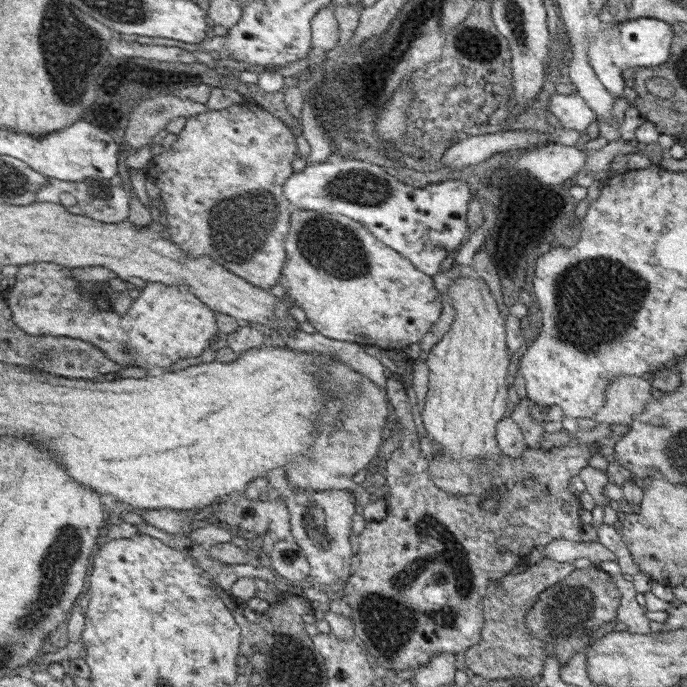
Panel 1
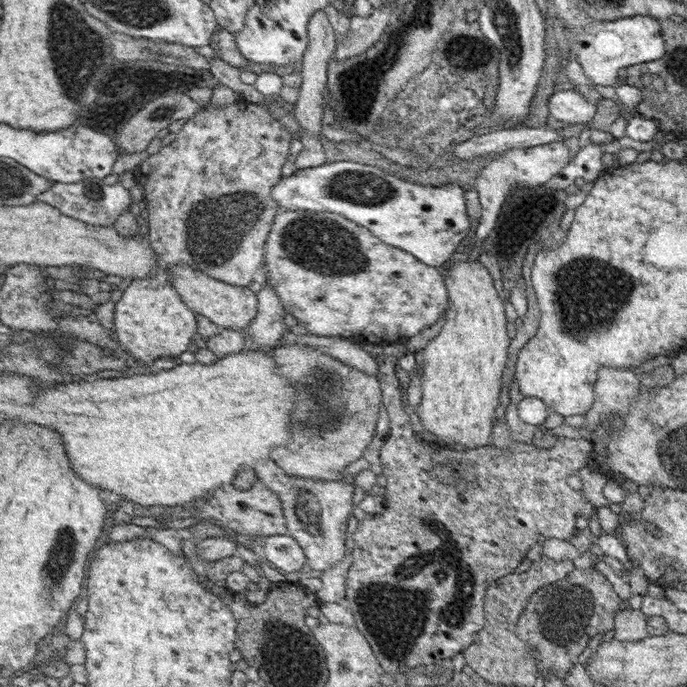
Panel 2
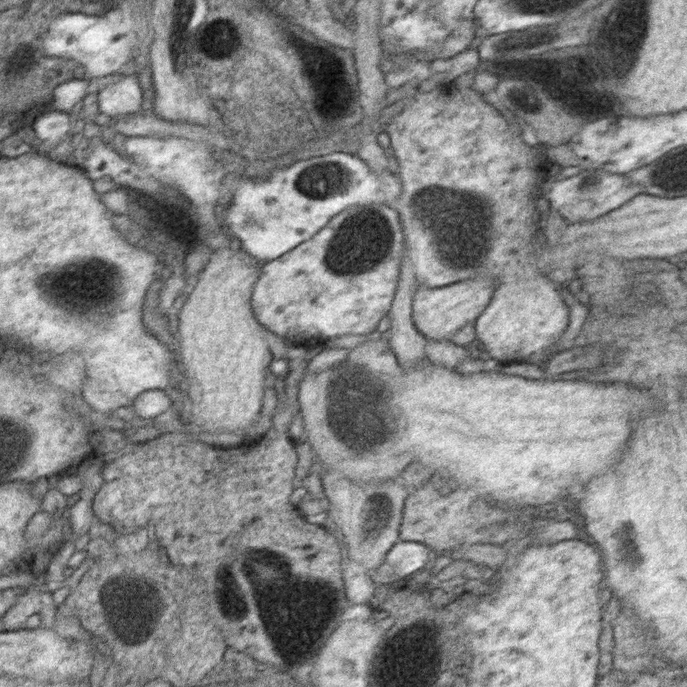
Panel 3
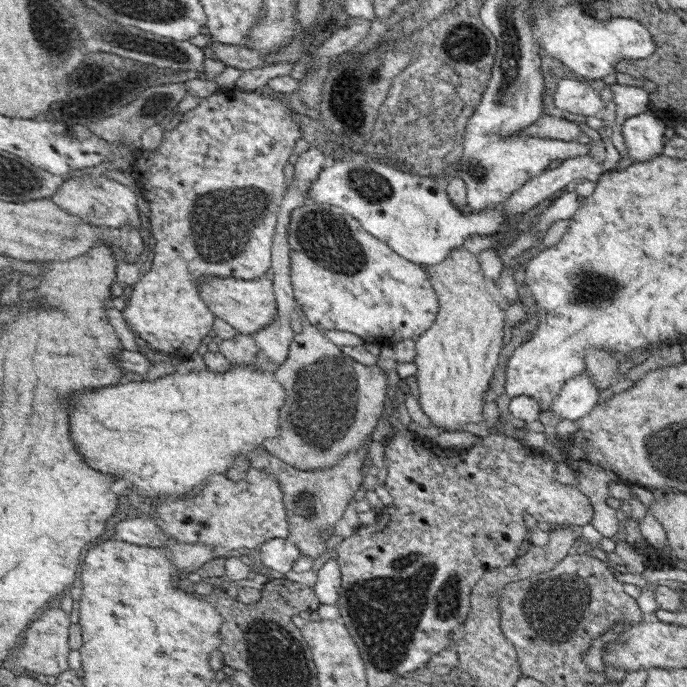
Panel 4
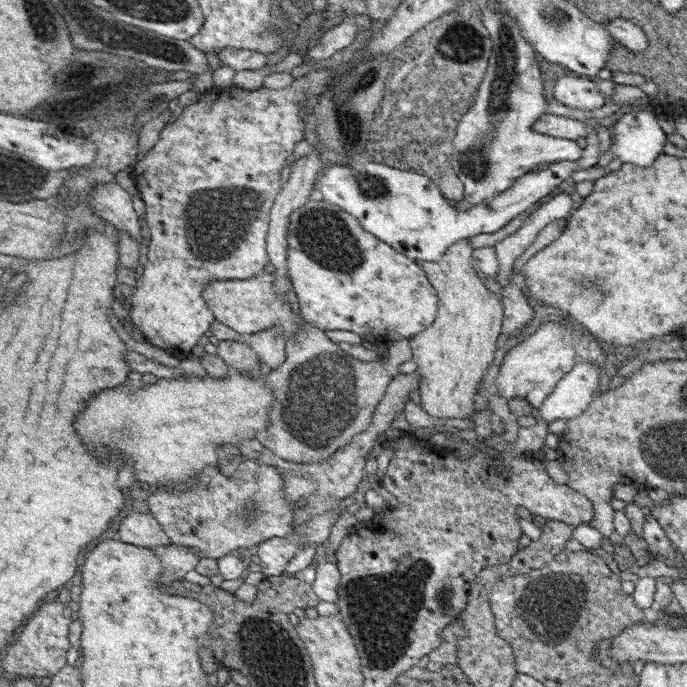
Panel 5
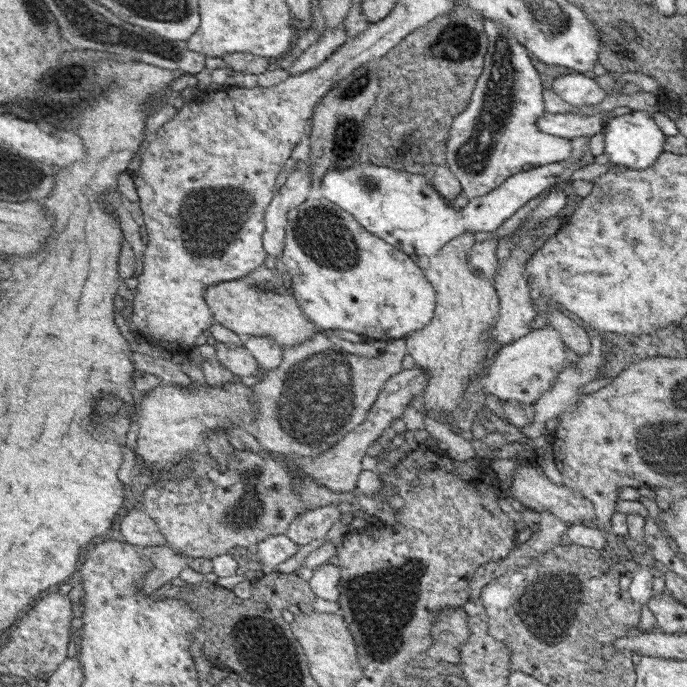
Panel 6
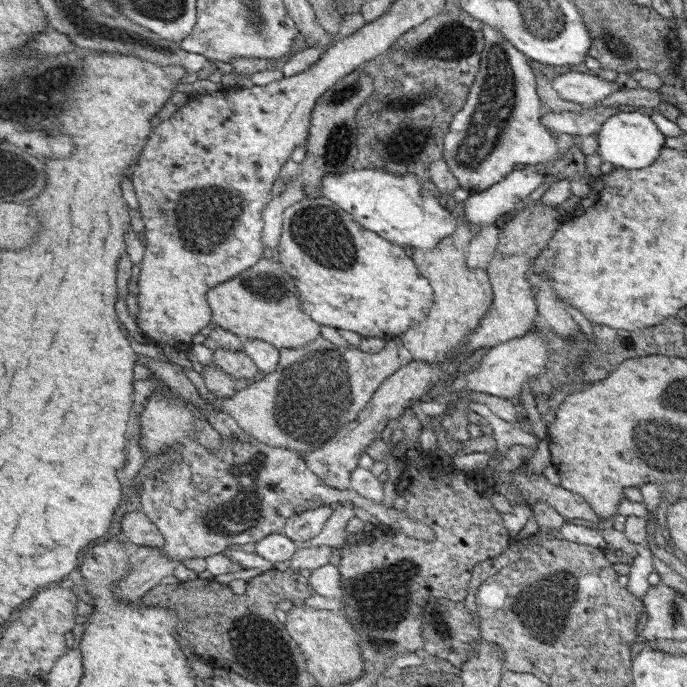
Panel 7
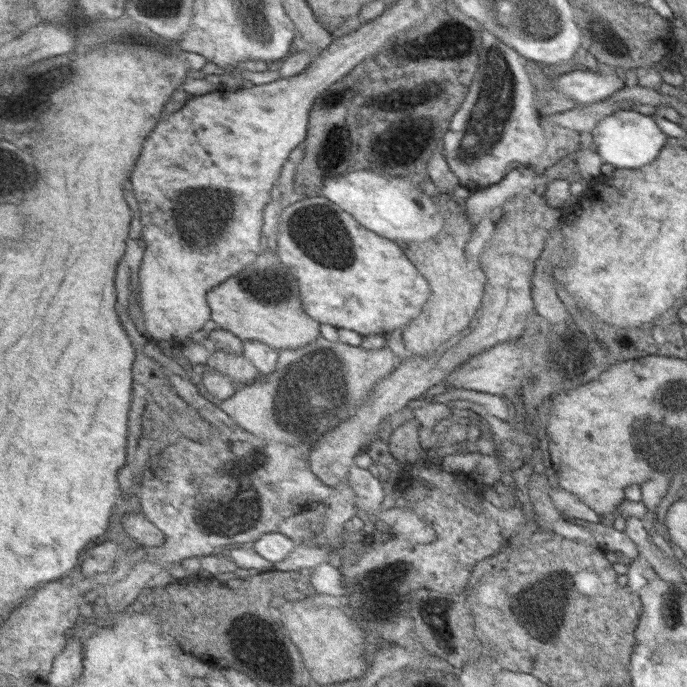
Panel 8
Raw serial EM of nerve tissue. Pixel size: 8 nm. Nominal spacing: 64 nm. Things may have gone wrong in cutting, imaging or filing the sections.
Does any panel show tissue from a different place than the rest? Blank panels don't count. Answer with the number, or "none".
none

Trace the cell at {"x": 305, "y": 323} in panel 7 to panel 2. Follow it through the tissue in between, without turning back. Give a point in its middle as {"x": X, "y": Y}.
{"x": 231, "y": 307}

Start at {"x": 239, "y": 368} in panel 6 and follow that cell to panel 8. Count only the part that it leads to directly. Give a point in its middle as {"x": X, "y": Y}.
{"x": 237, "y": 369}

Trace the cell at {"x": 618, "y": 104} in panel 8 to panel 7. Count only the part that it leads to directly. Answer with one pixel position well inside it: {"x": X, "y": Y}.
{"x": 585, "y": 124}

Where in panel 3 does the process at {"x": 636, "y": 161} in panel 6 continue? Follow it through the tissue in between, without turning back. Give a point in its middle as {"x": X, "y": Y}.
{"x": 51, "y": 128}

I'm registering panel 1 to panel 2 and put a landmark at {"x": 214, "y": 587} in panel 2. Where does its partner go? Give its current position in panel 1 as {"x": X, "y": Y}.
{"x": 214, "y": 590}

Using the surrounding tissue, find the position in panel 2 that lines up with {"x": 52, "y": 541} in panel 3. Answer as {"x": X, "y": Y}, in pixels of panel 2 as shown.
{"x": 637, "y": 547}

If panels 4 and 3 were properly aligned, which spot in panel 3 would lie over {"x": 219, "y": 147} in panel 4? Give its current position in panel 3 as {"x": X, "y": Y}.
{"x": 465, "y": 143}

